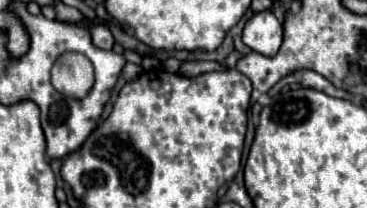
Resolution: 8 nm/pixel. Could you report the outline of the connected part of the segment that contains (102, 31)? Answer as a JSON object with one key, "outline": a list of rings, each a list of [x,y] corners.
{"outline":[[[91,26],[89,32],[91,32],[93,44],[95,44],[97,48],[103,48],[103,50],[111,50],[111,48],[113,48],[113,42],[115,42],[115,40],[113,40],[111,32],[109,32],[105,26]]]}

